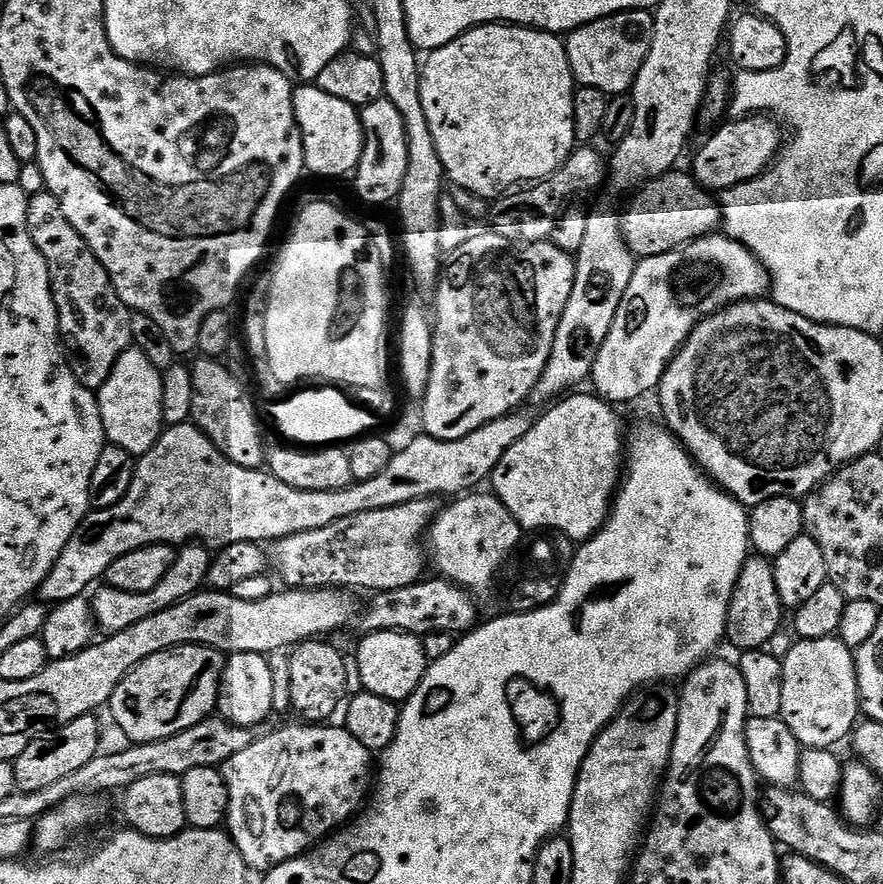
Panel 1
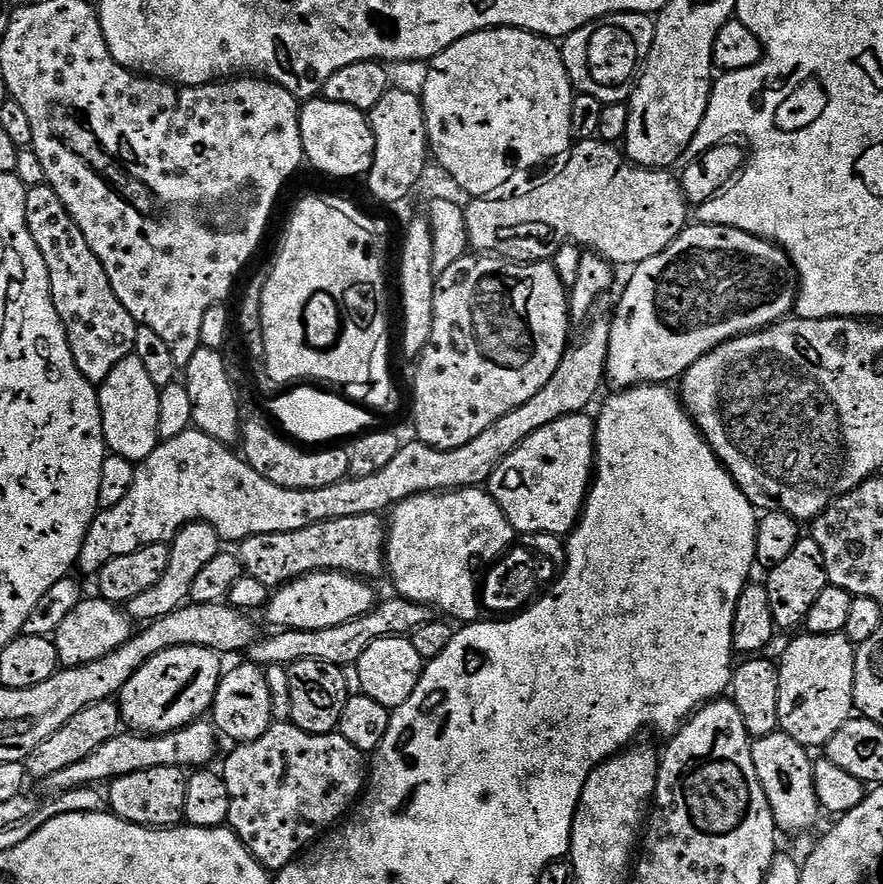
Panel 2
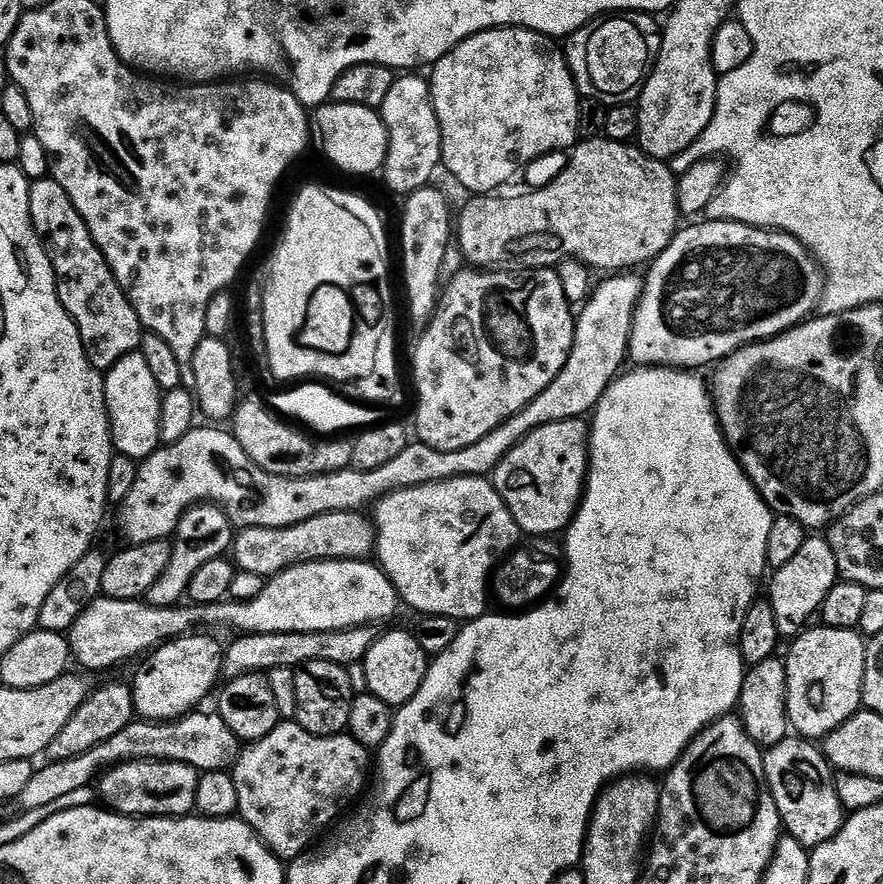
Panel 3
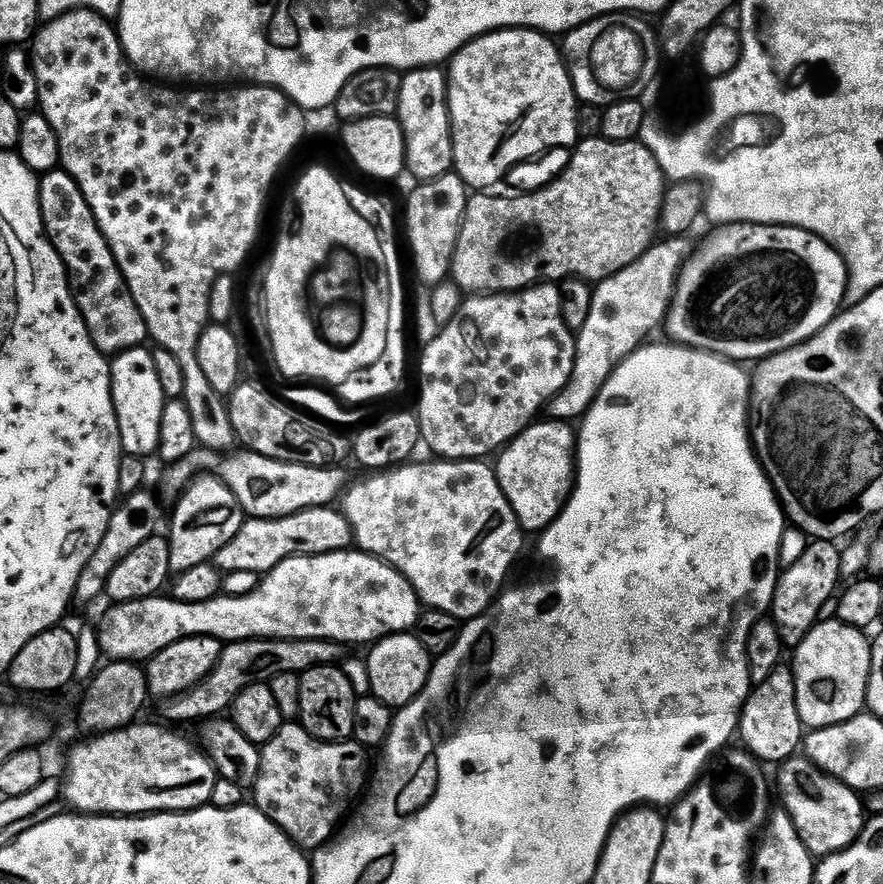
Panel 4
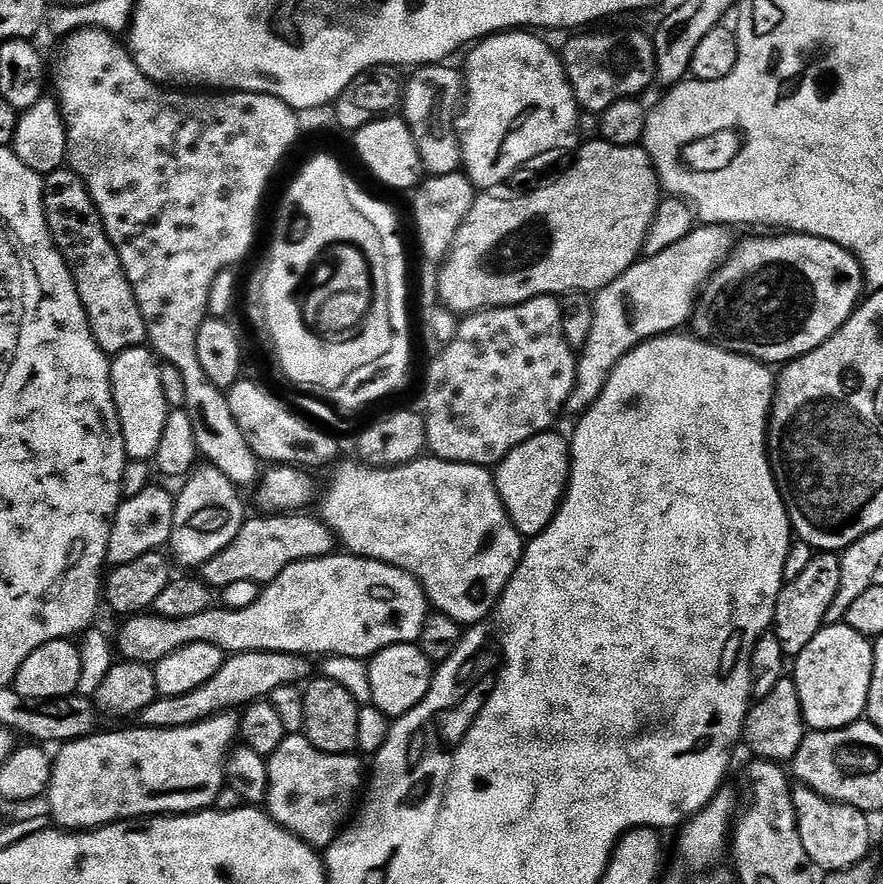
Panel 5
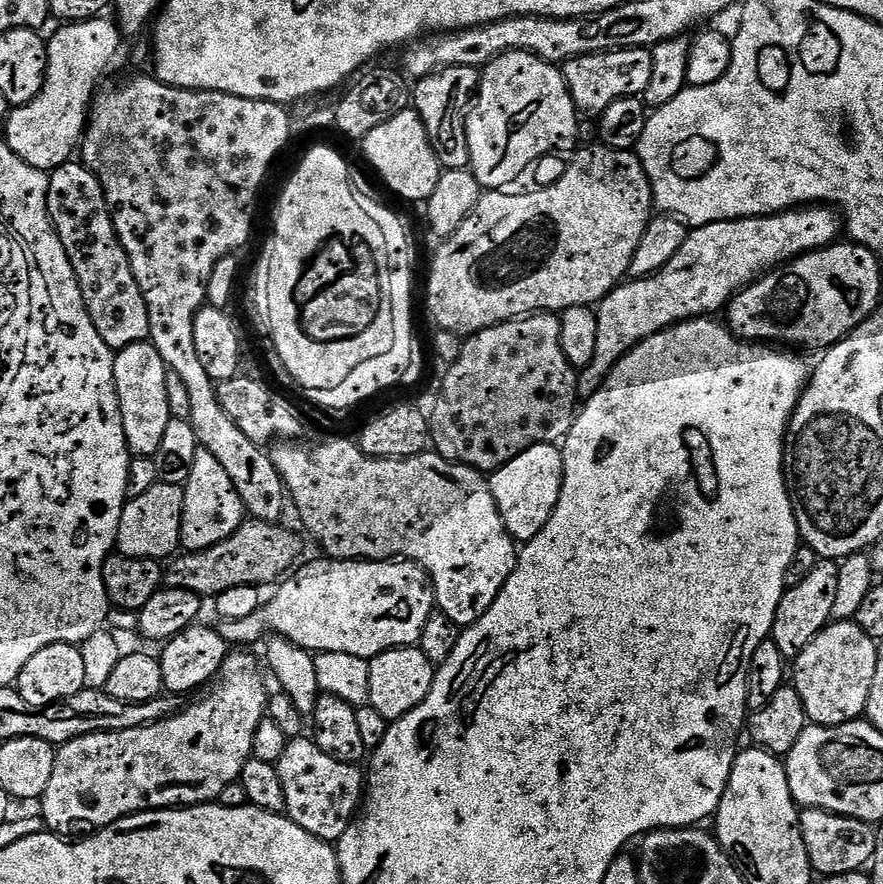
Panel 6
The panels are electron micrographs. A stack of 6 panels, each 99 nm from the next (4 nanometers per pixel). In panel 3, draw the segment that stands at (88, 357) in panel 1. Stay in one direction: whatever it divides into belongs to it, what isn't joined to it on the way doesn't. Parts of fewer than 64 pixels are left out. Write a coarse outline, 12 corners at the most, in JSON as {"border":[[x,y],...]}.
{"border":[[31,181],[56,296],[90,362],[114,367],[146,335],[82,214]]}

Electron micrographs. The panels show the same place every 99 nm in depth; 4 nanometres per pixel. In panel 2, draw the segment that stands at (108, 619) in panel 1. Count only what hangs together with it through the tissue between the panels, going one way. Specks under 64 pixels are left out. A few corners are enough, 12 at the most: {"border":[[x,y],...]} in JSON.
{"border":[[187,524],[171,541],[158,586],[127,604],[151,622],[189,603],[190,586],[222,551],[214,526]]}

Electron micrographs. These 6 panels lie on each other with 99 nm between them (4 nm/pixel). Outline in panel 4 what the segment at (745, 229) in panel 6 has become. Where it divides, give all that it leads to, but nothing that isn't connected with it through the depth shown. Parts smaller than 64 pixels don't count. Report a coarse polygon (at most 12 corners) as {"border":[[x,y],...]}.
{"border":[[653,243],[595,285],[551,419],[576,422],[665,321],[692,246]]}

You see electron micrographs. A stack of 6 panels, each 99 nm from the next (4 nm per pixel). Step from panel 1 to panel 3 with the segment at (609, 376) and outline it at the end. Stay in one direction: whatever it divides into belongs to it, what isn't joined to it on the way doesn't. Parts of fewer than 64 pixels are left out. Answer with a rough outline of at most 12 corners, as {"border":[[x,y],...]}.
{"border":[[681,227],[647,269],[640,366],[700,370],[803,324],[826,276],[788,232]]}

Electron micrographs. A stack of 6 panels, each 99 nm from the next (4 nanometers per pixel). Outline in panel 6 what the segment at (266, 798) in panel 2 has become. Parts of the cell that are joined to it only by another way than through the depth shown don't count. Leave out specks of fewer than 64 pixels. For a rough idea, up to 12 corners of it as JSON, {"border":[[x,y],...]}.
{"border":[[312,738],[289,739],[276,763],[286,815],[338,842],[366,776]]}

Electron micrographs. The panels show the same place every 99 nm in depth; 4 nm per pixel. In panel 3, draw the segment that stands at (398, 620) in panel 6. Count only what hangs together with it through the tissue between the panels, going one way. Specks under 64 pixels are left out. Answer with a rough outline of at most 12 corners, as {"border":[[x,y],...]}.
{"border":[[313,560],[252,600],[101,598],[67,638],[92,672],[199,624],[236,634],[380,626],[401,604],[368,560]]}

